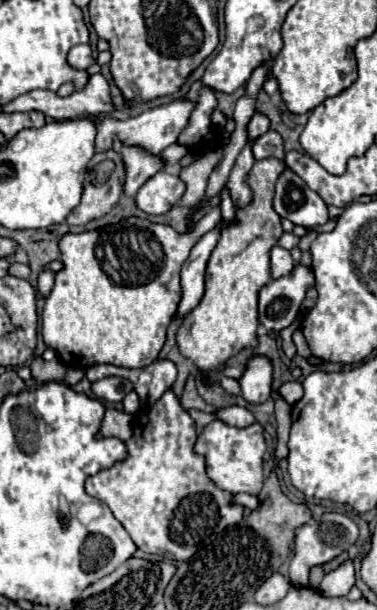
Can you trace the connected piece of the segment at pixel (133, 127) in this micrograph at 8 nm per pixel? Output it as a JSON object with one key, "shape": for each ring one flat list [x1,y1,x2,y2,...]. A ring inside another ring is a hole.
{"shape":[[171,100,167,104,155,106,153,110,147,110,139,116,133,116,125,122,119,120,95,120,97,122,97,150,109,150,113,136,117,136,123,144,141,146,151,154,163,152,167,146,177,142,177,136,185,130,185,124,189,124,189,116,193,112,193,100]]}

